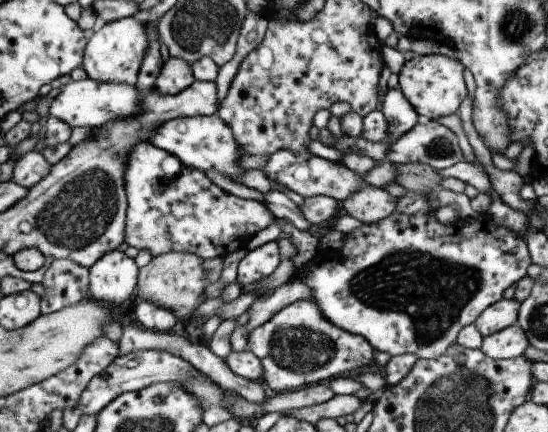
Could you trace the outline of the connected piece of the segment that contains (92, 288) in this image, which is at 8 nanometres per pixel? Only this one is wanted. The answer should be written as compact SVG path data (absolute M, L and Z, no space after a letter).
M114 250L89 267L88 297L105 305L125 309L137 287L139 268L134 258Z

